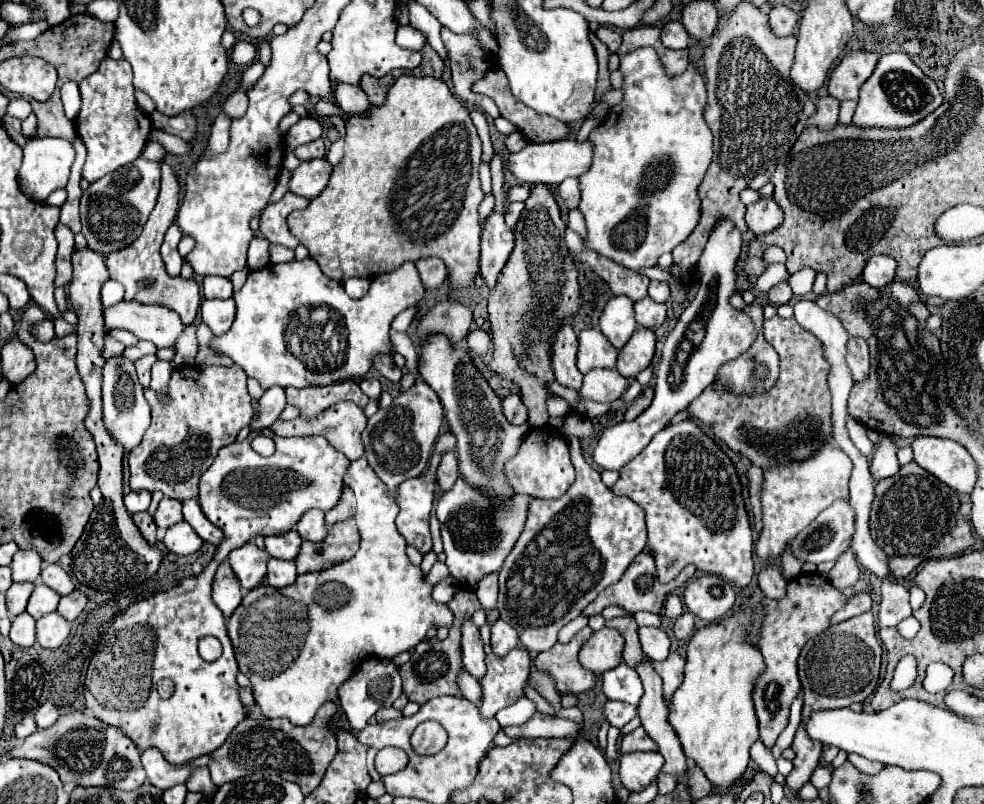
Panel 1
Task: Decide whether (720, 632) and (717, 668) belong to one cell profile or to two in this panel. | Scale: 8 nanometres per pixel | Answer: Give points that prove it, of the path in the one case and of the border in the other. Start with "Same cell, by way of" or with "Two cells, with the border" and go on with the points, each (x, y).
Same cell, by way of (720, 660)

